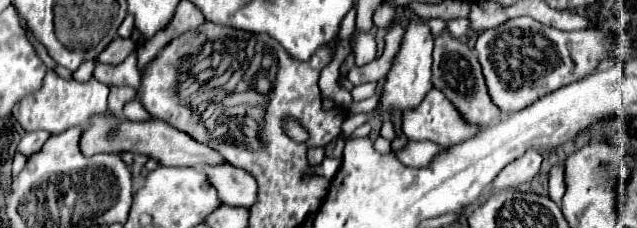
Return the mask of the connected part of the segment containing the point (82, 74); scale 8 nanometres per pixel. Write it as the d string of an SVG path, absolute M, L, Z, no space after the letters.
M94 60L82 62L80 68L76 72L72 72L72 78L78 80L78 82L88 82L92 78L92 70L94 70Z

